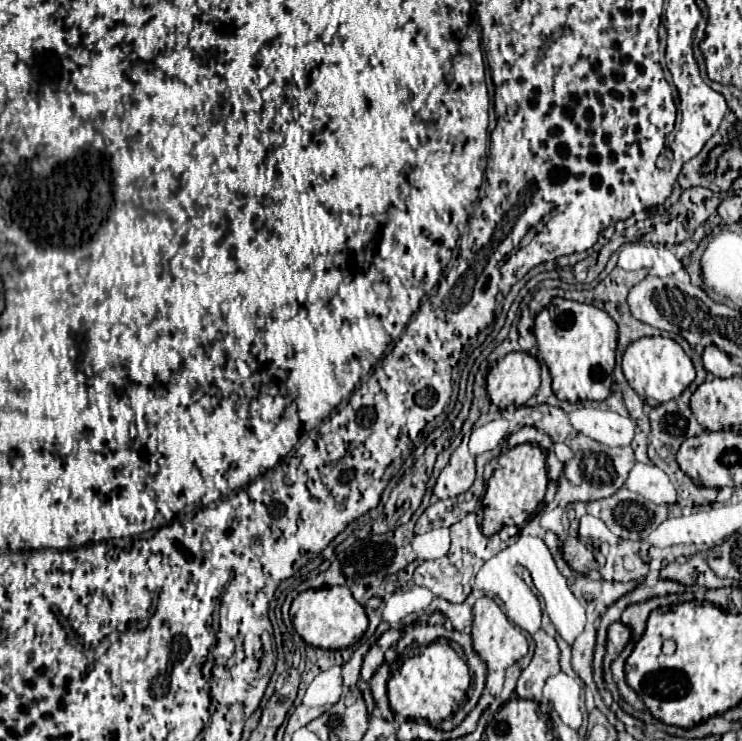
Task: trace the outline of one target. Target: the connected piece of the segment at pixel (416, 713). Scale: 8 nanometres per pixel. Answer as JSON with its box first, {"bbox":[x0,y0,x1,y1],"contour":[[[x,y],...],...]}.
{"bbox":[387,642,471,724],"contour":[[[431,642],[427,646],[411,650],[401,666],[391,674],[387,682],[389,704],[401,718],[439,724],[445,718],[453,716],[453,712],[459,710],[461,702],[465,702],[469,682],[471,676],[465,660],[447,642]]]}

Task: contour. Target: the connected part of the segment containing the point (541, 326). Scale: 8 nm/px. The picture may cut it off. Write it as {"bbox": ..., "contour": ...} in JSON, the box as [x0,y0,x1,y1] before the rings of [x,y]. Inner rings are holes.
{"bbox":[533,298,617,400],"contour":[[[551,298],[535,316],[533,334],[537,338],[539,354],[551,372],[553,392],[559,400],[605,400],[609,396],[613,382],[611,372],[615,366],[617,324],[607,312],[573,300]]]}

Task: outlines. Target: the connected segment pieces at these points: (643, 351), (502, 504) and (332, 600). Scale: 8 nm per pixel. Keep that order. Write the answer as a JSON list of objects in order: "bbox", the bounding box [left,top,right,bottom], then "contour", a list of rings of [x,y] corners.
[{"bbox":[621,336,695,402],"contour":[[[643,336],[627,346],[623,352],[621,362],[623,374],[629,382],[629,386],[647,402],[669,402],[681,396],[681,392],[695,380],[695,368],[691,364],[691,358],[683,352],[683,348],[663,336]]]},{"bbox":[481,444,547,536],"contour":[[[519,444],[515,448],[509,448],[505,454],[499,456],[499,466],[493,470],[491,478],[487,480],[487,492],[481,498],[483,508],[483,534],[491,536],[499,532],[505,524],[521,526],[525,520],[529,520],[539,502],[545,496],[547,488],[547,466],[545,466],[545,454],[535,444]]]},{"bbox":[291,586,369,650],"contour":[[[343,586],[301,592],[291,604],[291,614],[293,614],[293,626],[297,634],[309,646],[325,648],[325,650],[339,650],[351,646],[365,634],[369,624],[363,606],[351,596],[351,590]]]}]

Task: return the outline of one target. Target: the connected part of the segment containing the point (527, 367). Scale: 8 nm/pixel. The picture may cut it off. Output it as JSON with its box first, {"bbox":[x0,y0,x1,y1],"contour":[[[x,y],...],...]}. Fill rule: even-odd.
{"bbox":[487,352,539,410],"contour":[[[509,352],[507,356],[503,356],[487,374],[487,394],[491,398],[491,402],[499,408],[505,410],[509,404],[511,406],[523,406],[539,388],[539,362],[529,356],[527,352]]]}

